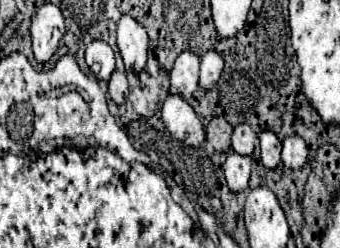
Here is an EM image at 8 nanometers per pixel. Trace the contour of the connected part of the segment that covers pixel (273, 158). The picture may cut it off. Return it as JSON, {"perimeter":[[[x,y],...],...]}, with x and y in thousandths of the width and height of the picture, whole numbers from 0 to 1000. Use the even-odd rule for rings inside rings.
{"perimeter":[[[771,524],[765,548],[765,645],[782,677],[812,677],[824,661],[824,605],[829,605],[829,573],[818,565],[818,548],[800,524]]]}

